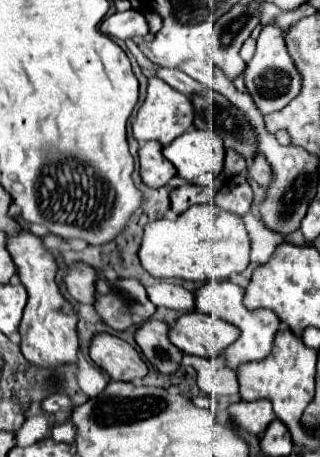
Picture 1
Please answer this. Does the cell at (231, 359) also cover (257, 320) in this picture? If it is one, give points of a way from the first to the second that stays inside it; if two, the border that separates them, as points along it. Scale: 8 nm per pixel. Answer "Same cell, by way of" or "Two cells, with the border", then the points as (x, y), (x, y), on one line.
Same cell, by way of (243, 352)

